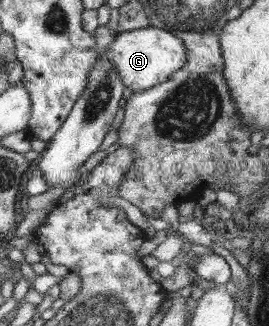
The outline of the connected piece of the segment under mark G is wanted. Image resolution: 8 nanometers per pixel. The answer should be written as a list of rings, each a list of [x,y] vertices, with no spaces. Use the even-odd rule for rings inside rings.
[[[151,25],[139,30],[118,32],[114,43],[108,48],[108,58],[120,76],[122,85],[135,92],[168,81],[186,64],[186,51],[177,35]]]

